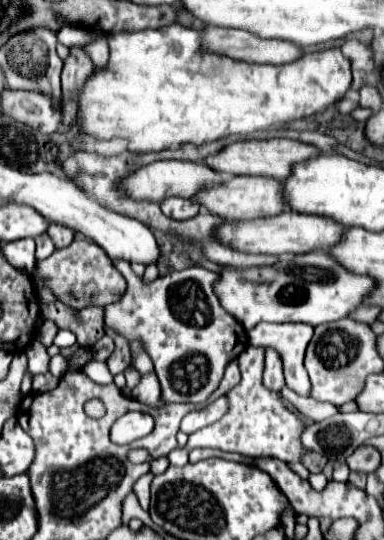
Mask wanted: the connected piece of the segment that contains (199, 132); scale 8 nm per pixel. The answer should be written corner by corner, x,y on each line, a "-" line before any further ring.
169,25
157,31
137,31
131,35
109,35
109,51
111,51
111,59
107,69
103,71
95,71
95,75
85,83
83,91
81,91
81,107
79,107
79,129
83,135
93,135
97,139
113,139
113,137
121,137
129,141
129,151
137,151
137,153
145,153
145,151
161,151
161,149
175,149
183,143
193,143
193,145
203,145
207,141
217,141
229,135
251,135
255,131
265,131
271,127
281,127
285,123
297,121
297,119
307,119
315,113
323,113
329,107
333,107
339,99
345,97
345,93
351,87
351,65
349,61
343,57
341,49
325,49
325,51
317,51
317,53
307,53
305,57
297,59
297,63
287,63
287,65
253,65
253,63
245,63
239,59
231,59
227,55
217,55
211,51
205,51
199,43
201,39
201,31
197,29
189,29
183,25

